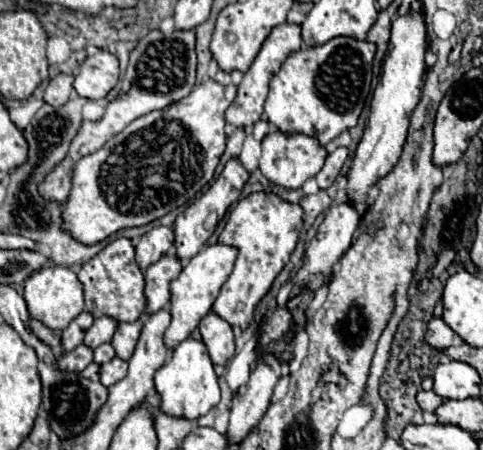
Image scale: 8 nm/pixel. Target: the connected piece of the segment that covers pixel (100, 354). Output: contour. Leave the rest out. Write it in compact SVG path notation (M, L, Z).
M101 344L101 346L97 346L97 348L93 350L93 354L95 354L95 358L93 358L95 364L105 364L105 362L109 362L109 360L115 358L115 350L113 350L111 344Z

